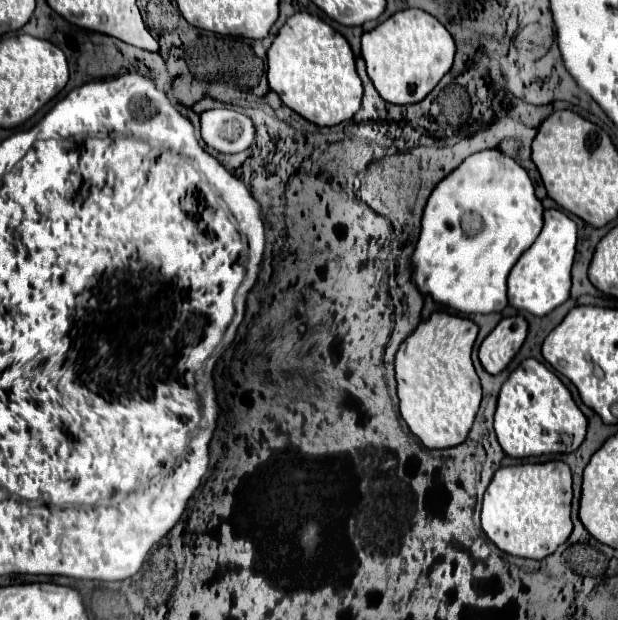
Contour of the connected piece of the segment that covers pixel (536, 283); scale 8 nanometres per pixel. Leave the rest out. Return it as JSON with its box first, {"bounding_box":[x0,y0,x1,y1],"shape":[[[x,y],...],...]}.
{"bounding_box":[508,208,578,316],"shape":[[[550,208],[544,212],[544,228],[536,242],[520,256],[508,276],[510,306],[526,310],[534,316],[546,316],[570,296],[570,270],[576,254],[578,228],[562,210]]]}

